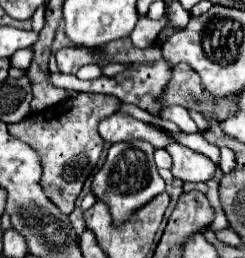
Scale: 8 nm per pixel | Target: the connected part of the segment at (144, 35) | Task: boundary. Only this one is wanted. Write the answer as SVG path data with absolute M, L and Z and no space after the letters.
M140 16L136 28L134 28L132 34L130 34L132 44L134 44L136 48L148 48L148 46L152 46L152 44L156 42L160 30L162 30L166 24L168 24L168 18L166 18L166 16L162 16L160 20L150 20L150 18L146 18L146 16Z

